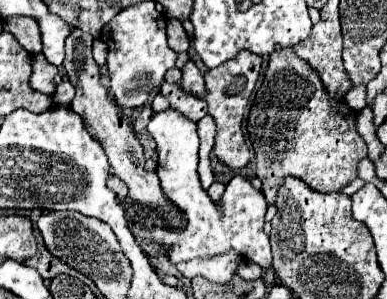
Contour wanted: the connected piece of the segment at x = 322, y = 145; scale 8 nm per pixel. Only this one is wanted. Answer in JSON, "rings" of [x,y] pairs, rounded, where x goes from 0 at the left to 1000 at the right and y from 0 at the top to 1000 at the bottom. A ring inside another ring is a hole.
{"rings":[[[731,164],[731,171],[700,177],[700,184],[695,184],[690,237],[685,237],[685,251],[680,251],[680,278],[674,278],[674,291],[669,291],[664,311],[659,311],[659,338],[654,338],[654,358],[649,358],[649,371],[643,371],[643,418],[638,418],[638,431],[643,431],[643,465],[649,465],[654,498],[659,498],[659,518],[664,518],[659,585],[680,605],[680,652],[685,652],[690,679],[695,679],[695,686],[711,679],[721,612],[726,612],[742,585],[757,585],[757,592],[767,592],[767,599],[783,599],[798,625],[809,625],[809,632],[819,632],[819,639],[829,639],[829,645],[866,645],[866,639],[881,639],[891,619],[902,619],[902,612],[922,592],[922,572],[917,572],[922,545],[948,525],[948,485],[938,478],[938,465],[928,458],[928,445],[922,445],[922,431],[917,431],[917,398],[922,398],[922,371],[912,371],[907,358],[897,358],[897,344],[886,338],[886,324],[850,324],[845,304],[840,304],[840,291],[835,291],[835,278],[829,278],[824,244],[819,244],[793,204],[783,204],[778,191],[767,191],[757,164]]]}

